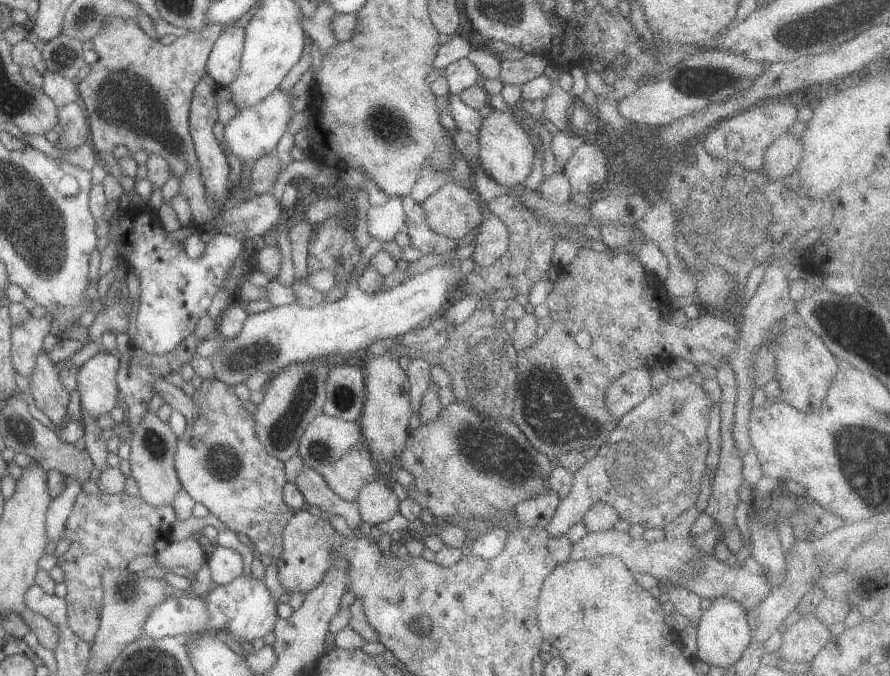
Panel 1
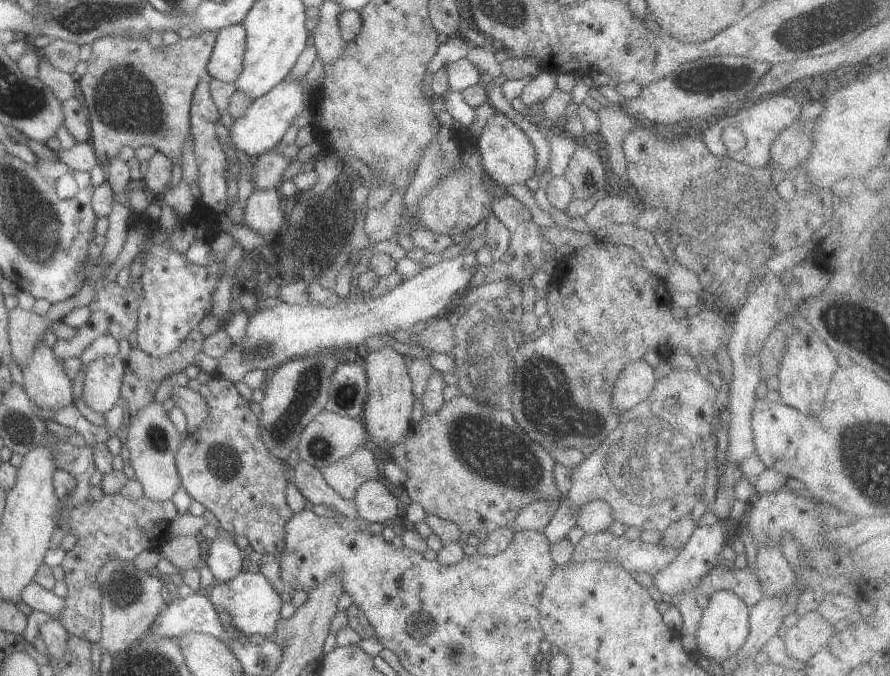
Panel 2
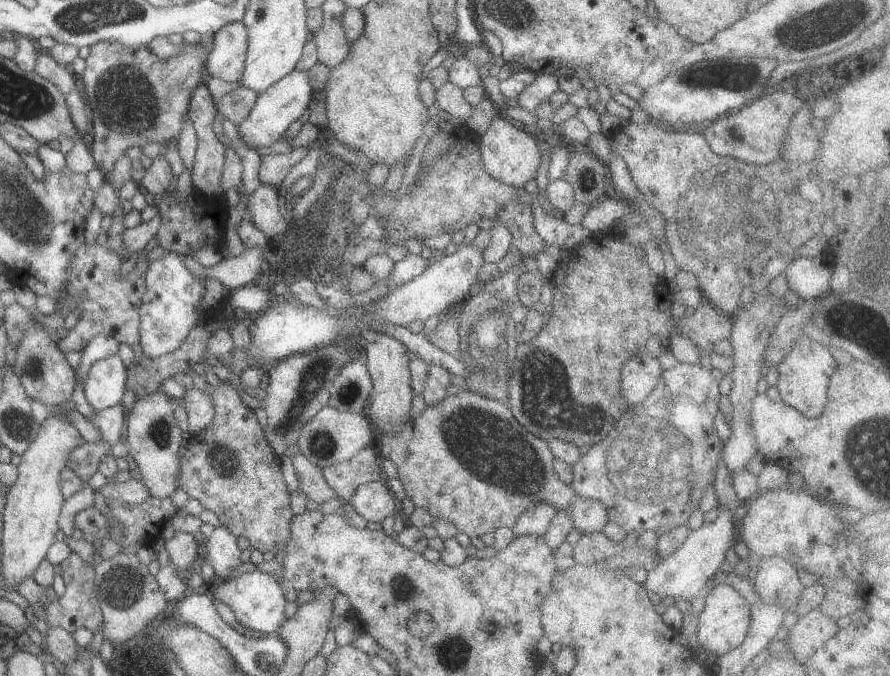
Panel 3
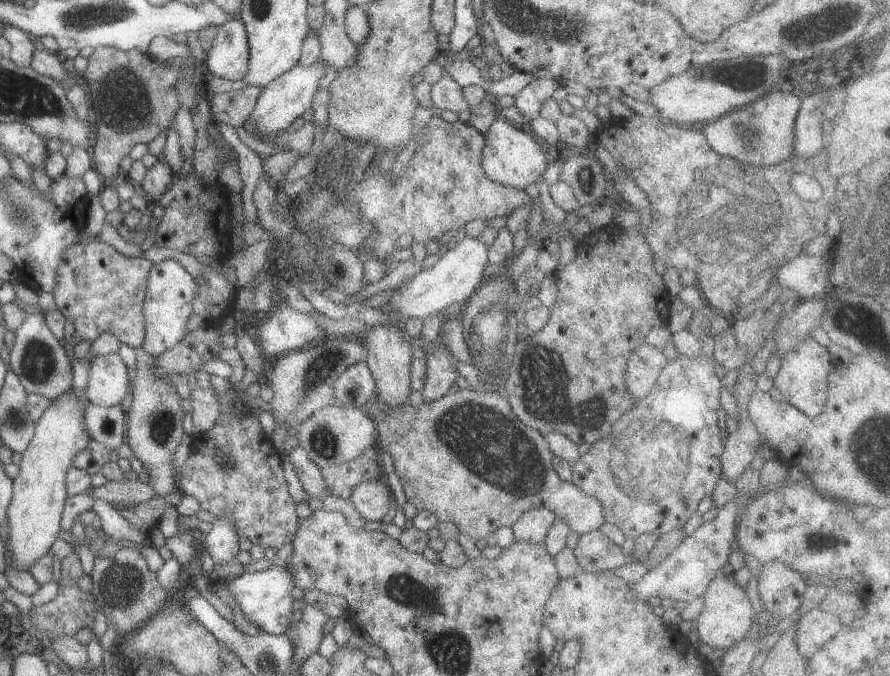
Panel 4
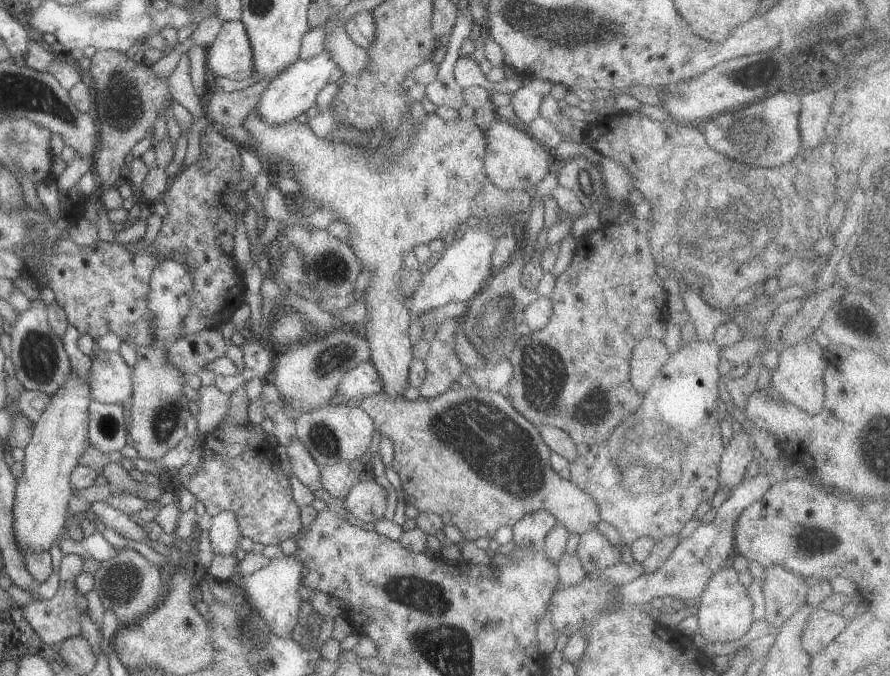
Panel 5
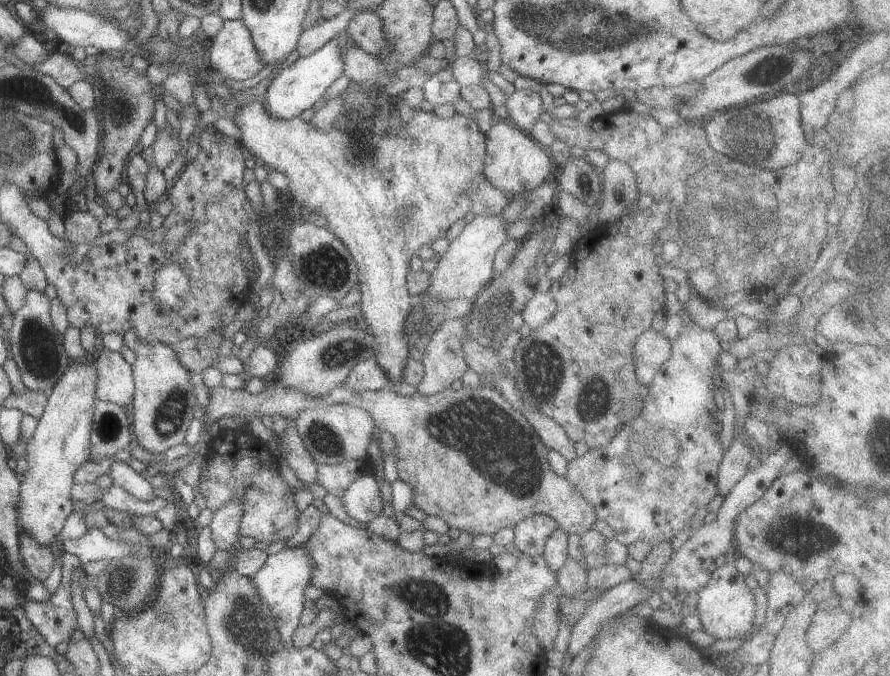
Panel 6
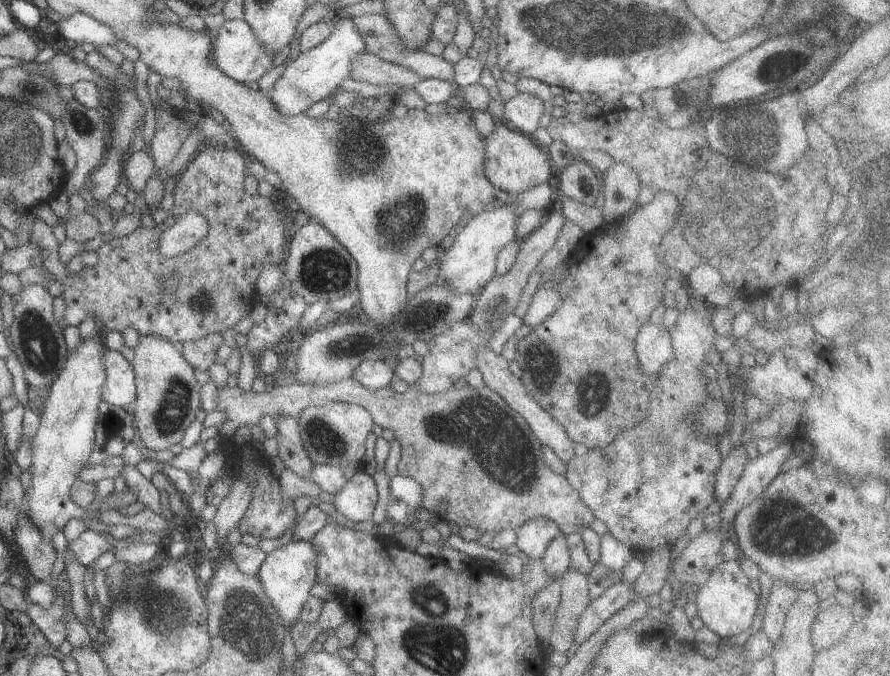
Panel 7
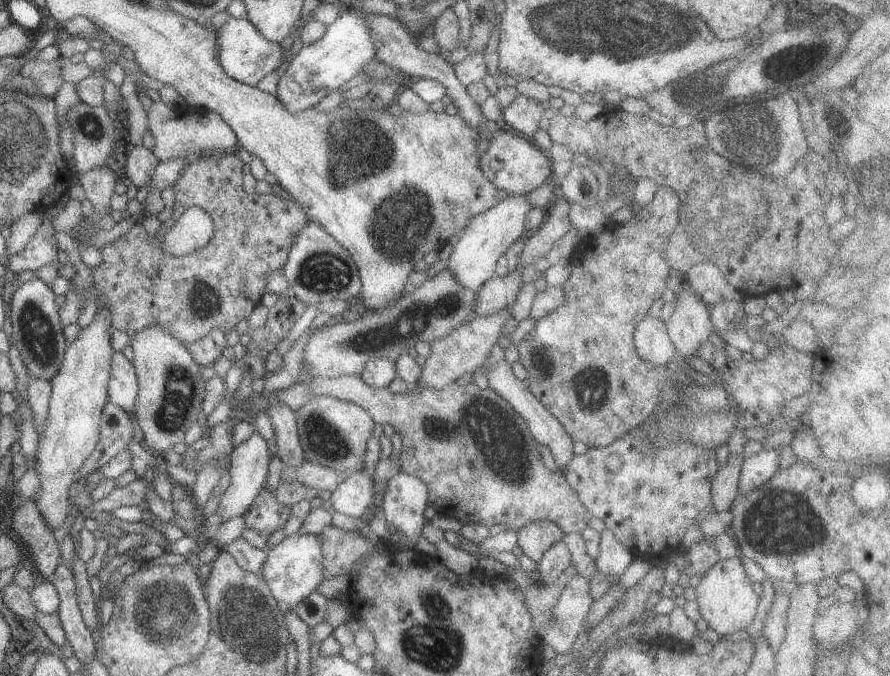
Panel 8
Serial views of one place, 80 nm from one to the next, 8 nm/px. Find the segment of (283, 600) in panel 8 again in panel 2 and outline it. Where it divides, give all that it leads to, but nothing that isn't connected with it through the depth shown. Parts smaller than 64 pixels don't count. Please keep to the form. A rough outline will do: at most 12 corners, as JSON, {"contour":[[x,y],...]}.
{"contour":[[261,573],[213,582],[207,598],[244,639],[267,638],[280,619],[280,591]]}

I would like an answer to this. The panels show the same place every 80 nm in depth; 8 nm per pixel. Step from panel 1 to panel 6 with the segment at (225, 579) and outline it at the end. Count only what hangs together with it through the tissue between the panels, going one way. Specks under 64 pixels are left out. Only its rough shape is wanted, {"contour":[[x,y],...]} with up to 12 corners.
{"contour":[[237,498],[213,511],[211,540],[216,550],[238,544],[243,506]]}

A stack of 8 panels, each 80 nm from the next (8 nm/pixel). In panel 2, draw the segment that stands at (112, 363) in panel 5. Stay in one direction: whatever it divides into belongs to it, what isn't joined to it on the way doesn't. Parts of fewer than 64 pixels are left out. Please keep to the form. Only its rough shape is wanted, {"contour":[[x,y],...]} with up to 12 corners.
{"contour":[[118,355],[84,366],[80,398],[102,414],[120,402]]}

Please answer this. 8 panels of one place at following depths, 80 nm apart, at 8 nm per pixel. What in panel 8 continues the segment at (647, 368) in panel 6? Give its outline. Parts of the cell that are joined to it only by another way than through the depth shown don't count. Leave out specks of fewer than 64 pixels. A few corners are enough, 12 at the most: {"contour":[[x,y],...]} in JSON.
{"contour":[[645,315],[633,332],[635,350],[651,368],[676,359],[664,321]]}

